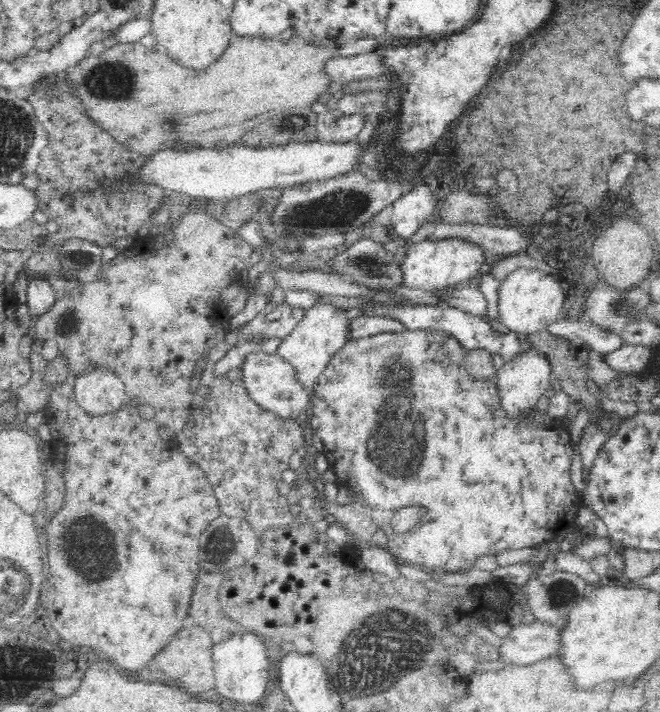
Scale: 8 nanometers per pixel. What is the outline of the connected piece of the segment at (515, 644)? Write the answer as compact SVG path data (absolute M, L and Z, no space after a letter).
M529 619L513 627L509 635L500 640L500 654L510 664L530 664L536 658L548 658L560 648L562 628L550 623Z

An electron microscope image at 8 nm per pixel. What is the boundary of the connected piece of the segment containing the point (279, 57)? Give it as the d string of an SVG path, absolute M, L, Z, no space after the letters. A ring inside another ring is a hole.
M292 33L292 36L288 40L282 40L280 35L264 39L262 37L250 37L242 36L231 40L226 52L222 54L222 58L218 62L214 62L212 66L208 66L206 70L190 70L190 68L184 68L184 66L178 66L178 70L164 70L160 68L160 62L166 62L166 54L161 49L152 51L152 49L145 48L140 43L136 44L122 44L107 48L98 56L89 54L86 56L80 64L73 70L69 70L70 78L69 82L75 86L77 95L84 104L87 115L93 118L99 126L104 130L107 130L122 144L140 144L140 146L132 146L132 150L140 152L140 154L156 154L160 150L190 150L194 146L202 146L206 148L206 144L212 144L210 148L225 149L236 144L243 144L244 137L254 130L265 128L270 123L272 117L276 117L276 114L284 112L284 110L290 110L290 108L302 108L302 106L315 106L316 100L320 94L327 92L330 82L334 81L328 73L326 73L326 64L328 61L340 56L339 48L344 42L339 36L330 37L326 40L318 40L316 38L306 39L298 36L296 33ZM316 41L322 41L326 46L316 46Z

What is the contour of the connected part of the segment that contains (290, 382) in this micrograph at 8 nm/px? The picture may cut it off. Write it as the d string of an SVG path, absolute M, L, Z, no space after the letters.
M277 352L250 353L240 367L245 388L248 388L249 397L257 404L272 412L288 412L288 416L302 414L308 406L312 396L312 389L306 388L297 377L296 369Z

